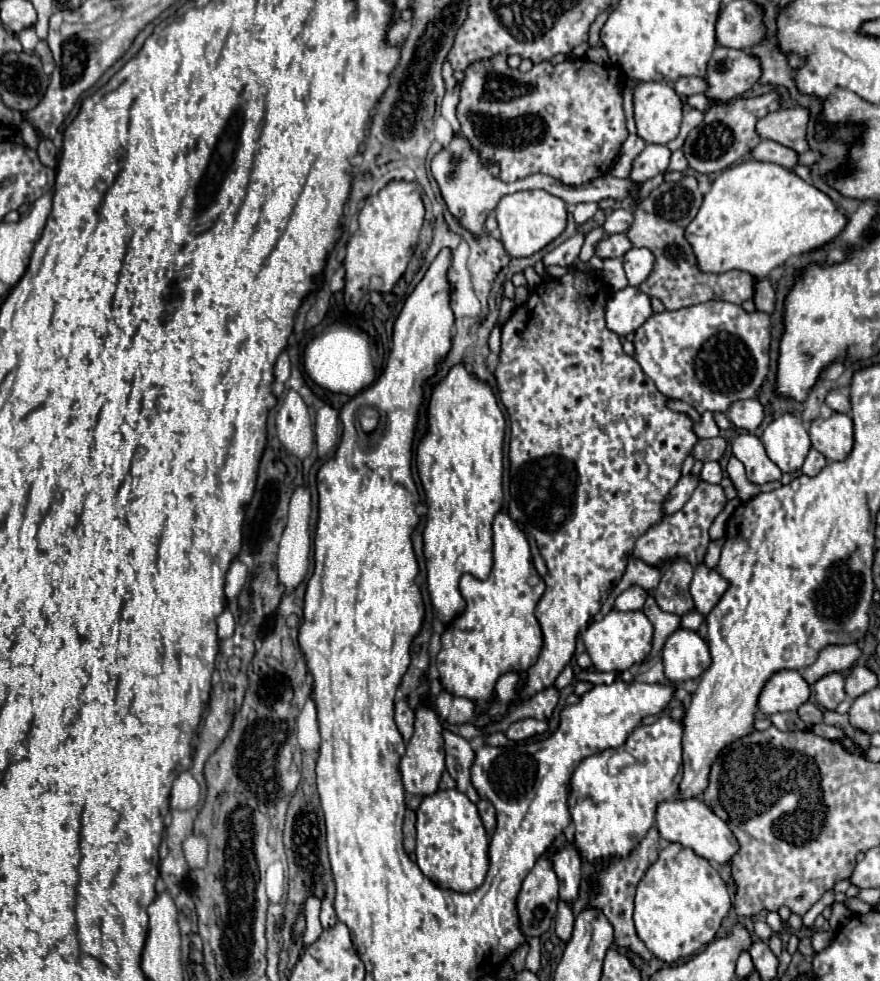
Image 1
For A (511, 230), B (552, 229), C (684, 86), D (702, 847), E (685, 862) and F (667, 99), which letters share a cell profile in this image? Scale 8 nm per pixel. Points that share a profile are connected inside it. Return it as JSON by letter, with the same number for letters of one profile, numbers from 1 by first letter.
{"A":1,"B":1,"C":2,"D":3,"E":4,"F":5}

